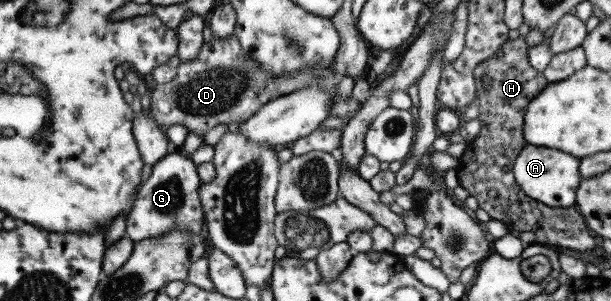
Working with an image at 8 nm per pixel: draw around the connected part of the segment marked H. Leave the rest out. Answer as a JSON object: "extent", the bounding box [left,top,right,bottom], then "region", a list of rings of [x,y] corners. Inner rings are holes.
{"extent":[455,39,594,252],"region":[[[524,39],[502,44],[495,54],[477,64],[473,70],[476,81],[476,104],[481,127],[479,133],[467,143],[467,148],[458,158],[455,172],[457,184],[477,200],[491,219],[500,220],[513,234],[532,232],[534,243],[560,246],[576,252],[588,252],[594,248],[594,238],[575,205],[550,207],[526,196],[515,183],[512,167],[516,155],[527,144],[522,136],[523,116],[528,102],[548,86],[544,75],[527,59],[527,44]],[[481,78],[490,78],[490,90],[484,92],[479,85]]]}

